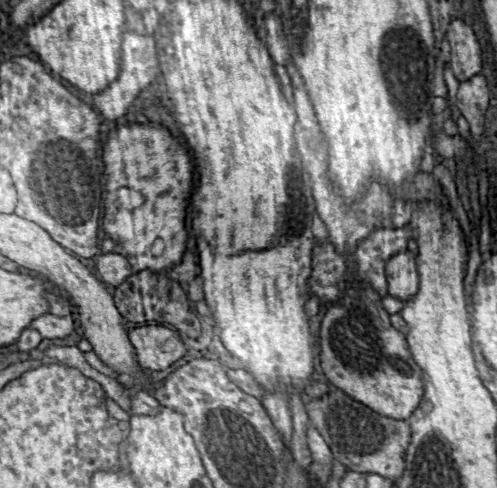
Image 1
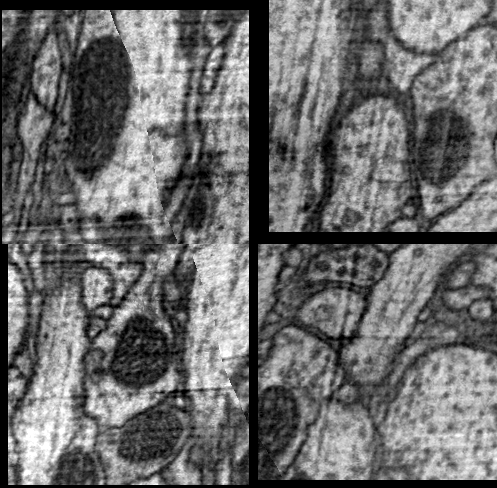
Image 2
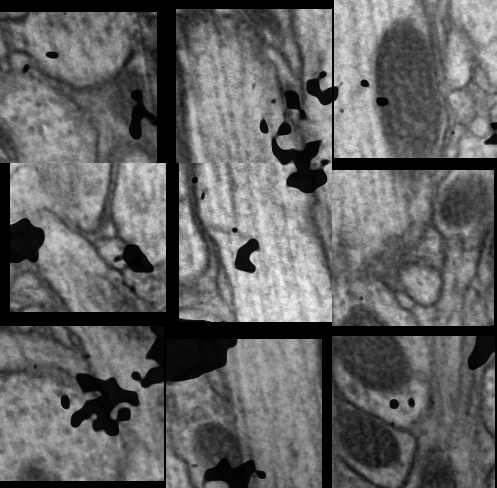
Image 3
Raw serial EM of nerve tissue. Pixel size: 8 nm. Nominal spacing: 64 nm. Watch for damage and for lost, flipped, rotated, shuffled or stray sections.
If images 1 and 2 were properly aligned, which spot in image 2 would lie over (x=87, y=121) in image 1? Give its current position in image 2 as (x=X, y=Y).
(x=422, y=85)

